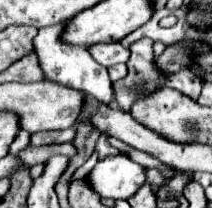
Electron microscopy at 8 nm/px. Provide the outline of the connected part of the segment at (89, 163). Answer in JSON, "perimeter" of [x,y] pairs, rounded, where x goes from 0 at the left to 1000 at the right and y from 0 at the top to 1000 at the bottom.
{"perimeter":[[[443,726],[425,760],[406,774],[406,784],[396,784],[396,793],[373,803],[354,822],[349,841],[340,846],[340,870],[401,851],[462,774],[467,774],[462,740],[453,726]]]}

